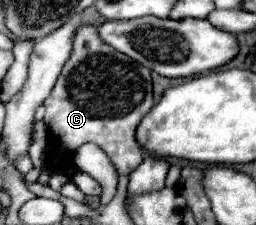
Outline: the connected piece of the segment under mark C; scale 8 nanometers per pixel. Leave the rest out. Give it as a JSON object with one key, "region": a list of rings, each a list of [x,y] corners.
{"region":[[[84,24],[74,34],[70,60],[64,64],[44,106],[44,122],[58,146],[60,164],[66,164],[70,154],[86,142],[98,144],[110,156],[118,174],[134,172],[144,160],[144,152],[136,140],[136,128],[152,108],[150,70],[112,46],[106,46],[96,26]]]}

